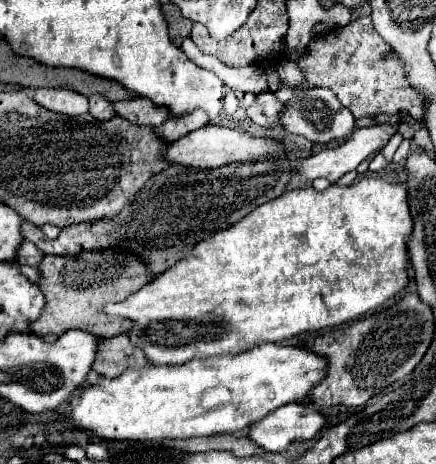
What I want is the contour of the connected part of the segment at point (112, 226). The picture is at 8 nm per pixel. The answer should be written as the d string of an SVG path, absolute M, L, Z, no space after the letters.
M288 158L240 162L224 168L192 168L172 164L164 172L152 176L138 198L128 204L120 216L104 220L104 224L74 224L62 228L60 236L56 240L50 240L42 234L40 228L22 220L22 232L26 240L36 244L44 254L74 256L82 250L114 246L124 252L136 252L138 256L144 256L144 260L148 260L148 268L160 274L164 268L174 266L186 258L198 242L206 240L218 230L236 224L254 208L278 198L284 192L288 180Z

